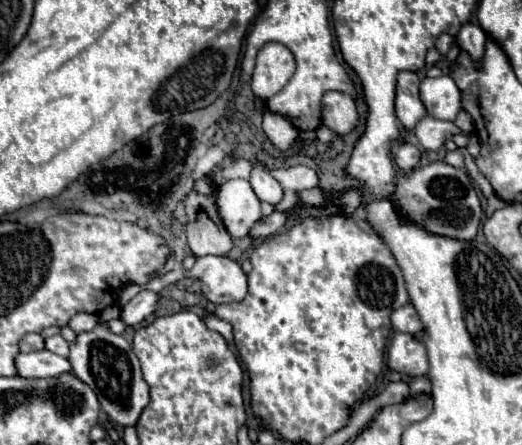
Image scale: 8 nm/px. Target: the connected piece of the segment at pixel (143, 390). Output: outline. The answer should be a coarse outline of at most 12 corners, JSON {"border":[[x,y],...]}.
{"border":[[77,333],[73,373],[101,409],[135,425],[149,387],[125,337]]}

